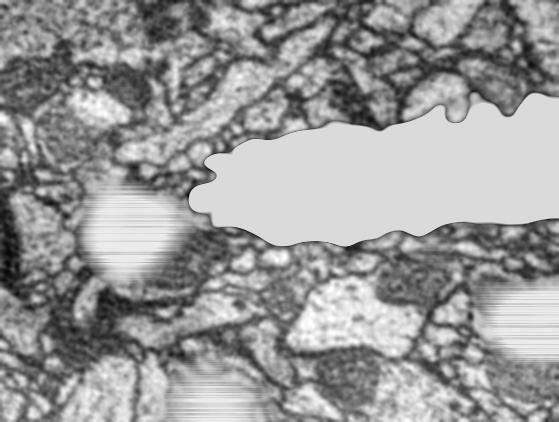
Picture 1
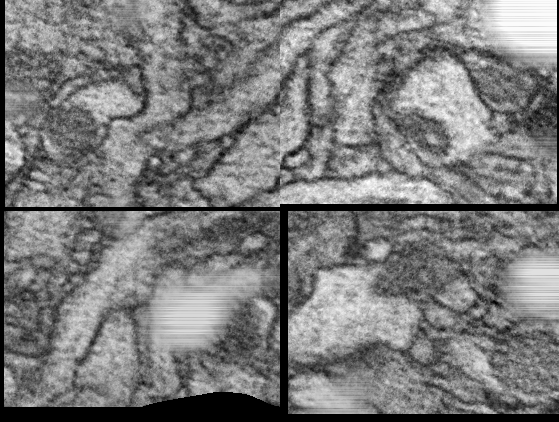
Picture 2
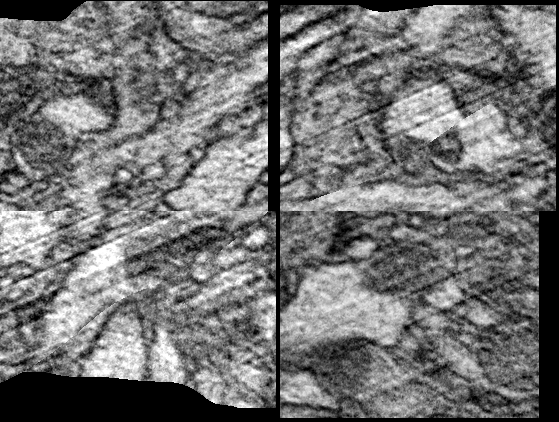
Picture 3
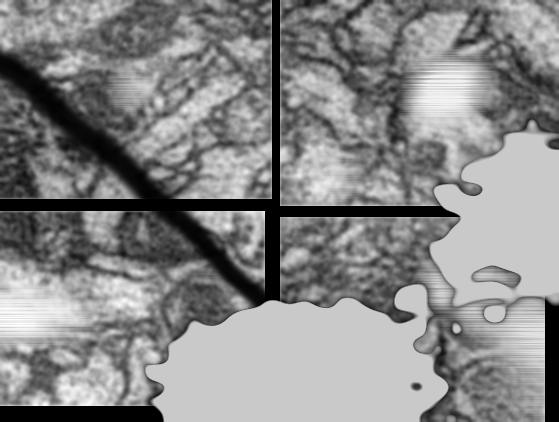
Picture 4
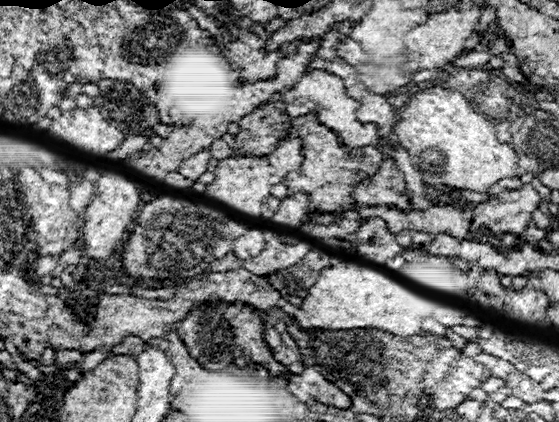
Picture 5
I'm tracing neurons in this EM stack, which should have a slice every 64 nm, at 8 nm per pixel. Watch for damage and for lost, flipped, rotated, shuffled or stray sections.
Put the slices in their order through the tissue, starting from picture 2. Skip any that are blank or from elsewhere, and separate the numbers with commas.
2, 3, 1, 5, 4

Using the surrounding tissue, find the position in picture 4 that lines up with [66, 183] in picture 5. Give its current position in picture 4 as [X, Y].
[72, 167]

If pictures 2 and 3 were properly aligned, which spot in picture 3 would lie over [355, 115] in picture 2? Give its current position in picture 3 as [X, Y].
[341, 134]

